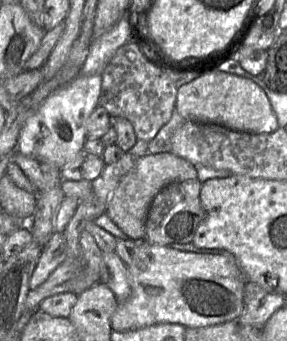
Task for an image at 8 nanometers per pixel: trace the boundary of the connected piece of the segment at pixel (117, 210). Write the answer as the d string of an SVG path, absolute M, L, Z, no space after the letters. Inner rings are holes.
M172 152L147 153L140 157L136 165L120 180L107 204L106 213L123 231L127 238L142 241L149 207L154 197L166 185L190 179L197 179L198 173L190 161Z

